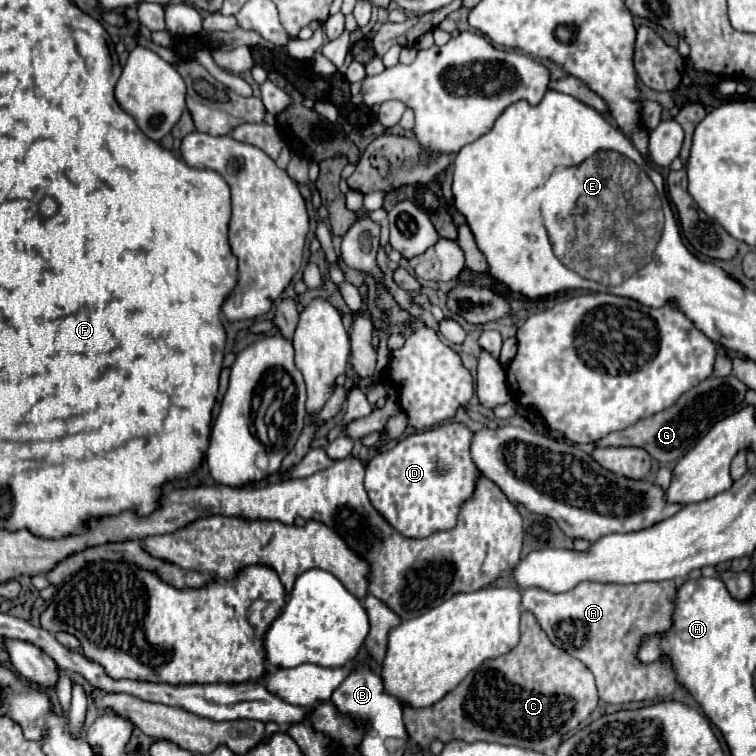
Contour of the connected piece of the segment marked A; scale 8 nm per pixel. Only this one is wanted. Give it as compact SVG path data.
M673 580L663 582L643 582L643 584L577 584L571 592L551 594L543 588L527 588L523 592L523 608L531 610L539 626L547 632L549 640L563 648L567 654L579 658L595 676L599 698L609 704L625 704L639 700L659 700L669 696L677 688L675 670L667 656L651 664L643 664L637 658L641 644L653 634L665 634L673 624L677 586Z

